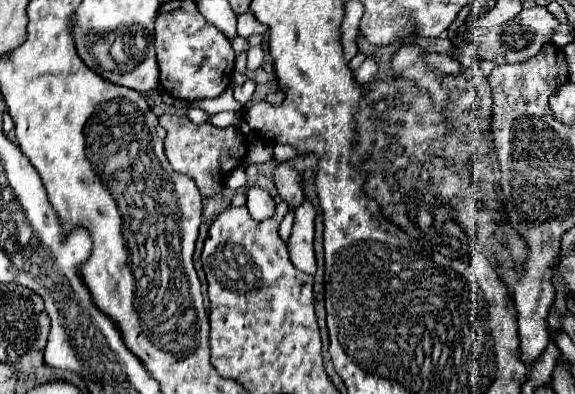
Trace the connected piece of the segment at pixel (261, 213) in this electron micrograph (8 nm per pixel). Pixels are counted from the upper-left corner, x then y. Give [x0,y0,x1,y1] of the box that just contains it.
[246,186,276,220]

